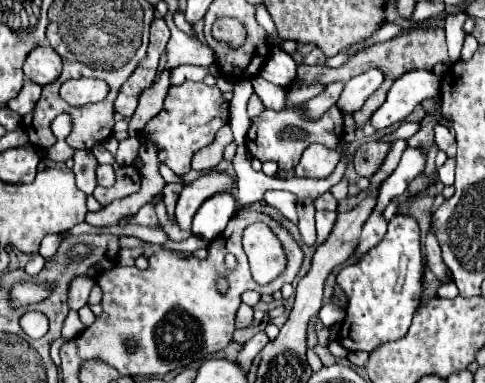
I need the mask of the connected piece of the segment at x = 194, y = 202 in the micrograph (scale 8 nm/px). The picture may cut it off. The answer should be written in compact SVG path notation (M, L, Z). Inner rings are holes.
M212 172L212 174L206 174L206 176L200 176L196 178L190 186L186 186L180 196L178 196L178 202L176 202L176 222L182 230L190 230L192 226L192 218L196 214L196 210L200 208L200 204L214 196L216 192L222 192L222 190L228 190L228 186L224 182L232 182L226 174L220 174L220 172Z

